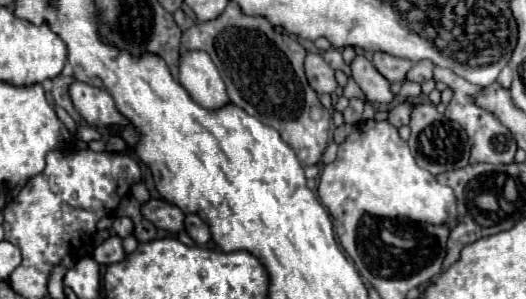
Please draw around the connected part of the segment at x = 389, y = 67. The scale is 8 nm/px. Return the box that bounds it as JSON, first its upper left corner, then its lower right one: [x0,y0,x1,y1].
[373,52,413,82]

